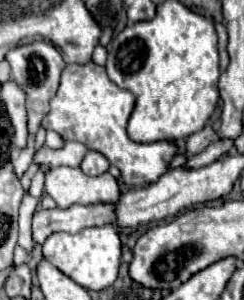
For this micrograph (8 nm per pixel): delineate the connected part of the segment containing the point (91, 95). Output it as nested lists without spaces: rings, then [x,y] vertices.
[[[87,61],[83,65],[67,63],[63,73],[61,73],[61,85],[59,85],[55,97],[51,99],[51,111],[47,113],[47,117],[43,119],[41,125],[45,129],[57,131],[65,141],[79,141],[79,143],[85,143],[89,149],[103,153],[111,161],[111,165],[121,169],[123,183],[127,183],[131,187],[133,185],[147,185],[147,183],[157,181],[157,177],[161,177],[161,173],[165,173],[165,169],[169,167],[169,161],[175,157],[177,149],[169,141],[157,141],[157,143],[135,143],[135,141],[131,141],[129,135],[127,135],[127,121],[129,121],[129,115],[133,111],[133,105],[135,105],[133,93],[117,87],[107,77],[107,73],[101,65],[95,65],[93,61]]]

